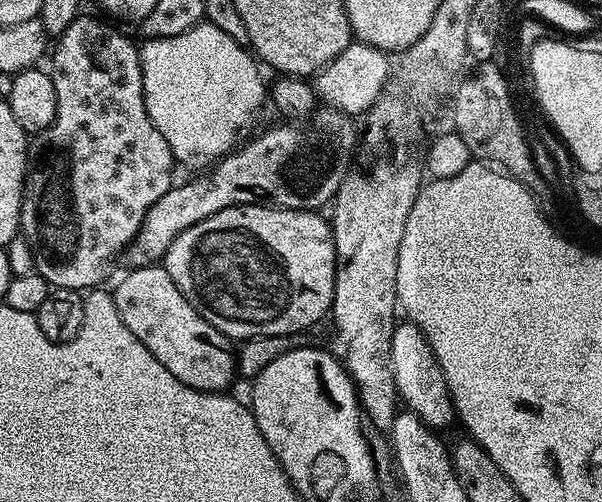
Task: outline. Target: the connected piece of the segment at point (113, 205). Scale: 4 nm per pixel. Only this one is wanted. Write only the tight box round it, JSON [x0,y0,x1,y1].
[19,16,178,292]

